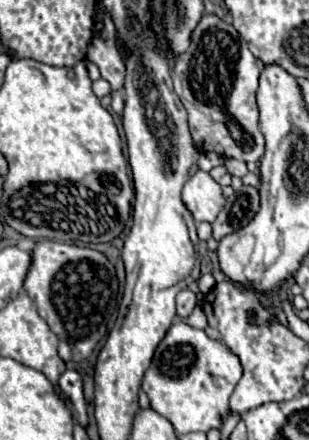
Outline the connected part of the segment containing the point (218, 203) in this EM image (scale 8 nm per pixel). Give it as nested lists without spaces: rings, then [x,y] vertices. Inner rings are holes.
[[[198,170],[182,190],[182,200],[196,222],[214,222],[224,206],[220,184],[208,172]]]

